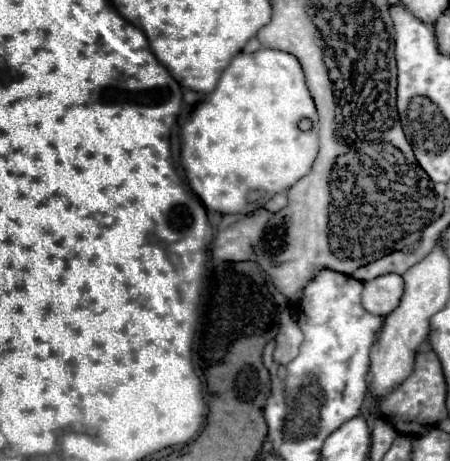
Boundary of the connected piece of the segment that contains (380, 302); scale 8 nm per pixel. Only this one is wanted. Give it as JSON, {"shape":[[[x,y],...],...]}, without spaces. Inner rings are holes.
{"shape":[[[395,273],[381,275],[365,283],[363,289],[363,307],[379,317],[389,315],[397,307],[403,295],[403,277]]]}

